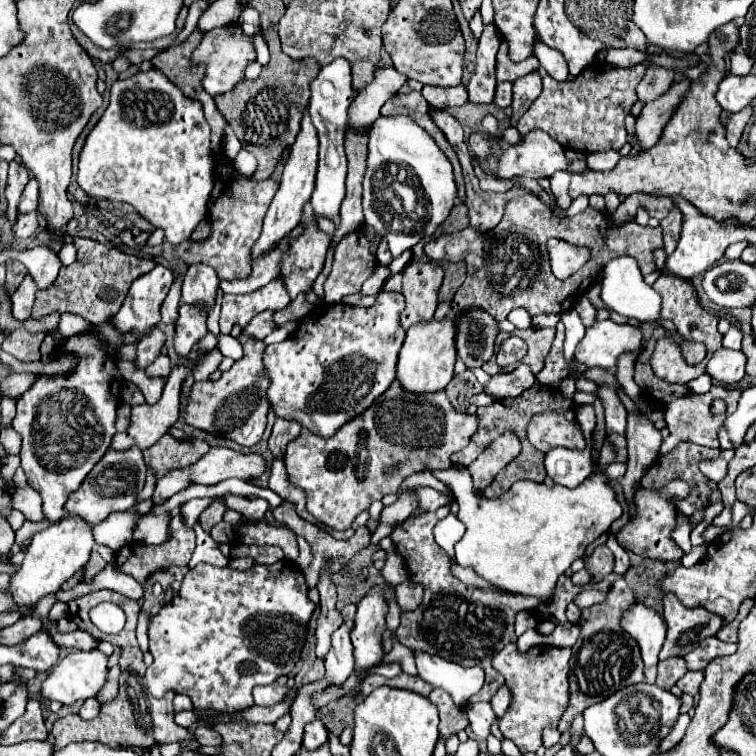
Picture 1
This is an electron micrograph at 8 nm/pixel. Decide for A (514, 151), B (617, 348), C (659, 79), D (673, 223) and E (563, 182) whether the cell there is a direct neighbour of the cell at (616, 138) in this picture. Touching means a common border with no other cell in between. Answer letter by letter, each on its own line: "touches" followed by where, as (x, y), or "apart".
A: touches (548, 134)
B: apart
C: touches (639, 82)
D: apart
E: apart

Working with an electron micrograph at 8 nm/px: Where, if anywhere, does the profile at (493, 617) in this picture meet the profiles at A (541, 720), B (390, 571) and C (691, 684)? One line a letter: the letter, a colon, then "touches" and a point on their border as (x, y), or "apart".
A: touches (494, 667)
B: touches (401, 557)
C: apart

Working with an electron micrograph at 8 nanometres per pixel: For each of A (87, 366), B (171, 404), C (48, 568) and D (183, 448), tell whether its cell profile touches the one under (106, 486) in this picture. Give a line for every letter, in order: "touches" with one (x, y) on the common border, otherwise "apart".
A: touches (83, 480)
B: touches (127, 448)
C: touches (81, 519)
D: touches (144, 459)

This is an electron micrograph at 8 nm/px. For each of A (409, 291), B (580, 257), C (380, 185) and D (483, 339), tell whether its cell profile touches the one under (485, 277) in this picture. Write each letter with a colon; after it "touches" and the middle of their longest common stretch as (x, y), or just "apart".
A: touches (440, 266)
B: touches (570, 244)
C: touches (441, 223)
D: touches (479, 308)

